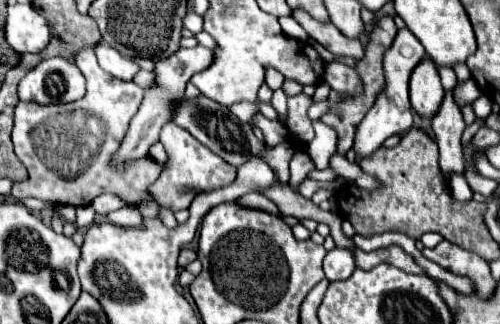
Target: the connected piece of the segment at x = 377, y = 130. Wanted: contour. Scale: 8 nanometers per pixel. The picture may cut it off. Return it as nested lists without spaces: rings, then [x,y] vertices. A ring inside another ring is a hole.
[[[403,28],[403,30],[397,32],[393,44],[383,54],[385,88],[381,90],[381,94],[377,94],[373,106],[369,108],[367,116],[363,118],[363,122],[357,128],[357,136],[355,136],[355,144],[353,144],[353,148],[357,150],[357,156],[365,158],[365,156],[373,154],[389,136],[395,136],[397,132],[407,132],[411,128],[413,114],[411,114],[411,104],[409,104],[409,76],[411,76],[413,68],[425,56],[427,54],[425,54],[421,42],[407,28]]]

